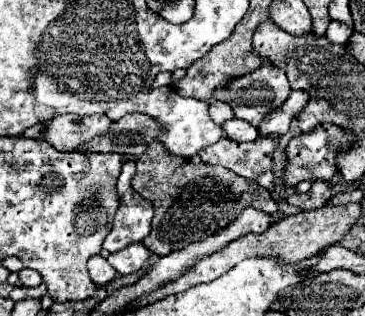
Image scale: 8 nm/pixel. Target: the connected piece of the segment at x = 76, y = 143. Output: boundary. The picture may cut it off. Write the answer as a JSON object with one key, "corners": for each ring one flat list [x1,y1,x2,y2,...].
{"corners":[[59,115,55,119,43,121,47,127,47,141,57,151,77,151,83,149,87,139,95,139,95,135,105,133,99,125,111,125,111,119,105,115]]}

